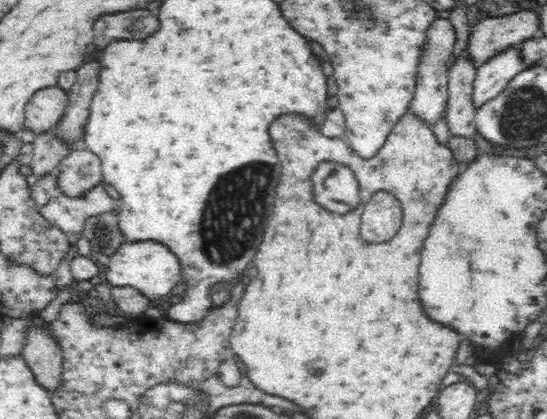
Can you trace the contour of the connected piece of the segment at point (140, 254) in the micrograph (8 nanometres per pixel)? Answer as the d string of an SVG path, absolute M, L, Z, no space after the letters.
M155 240L126 241L121 244L117 252L109 256L109 263L102 273L105 273L106 282L110 286L132 286L151 301L168 296L178 284L182 284L180 259L168 247Z

